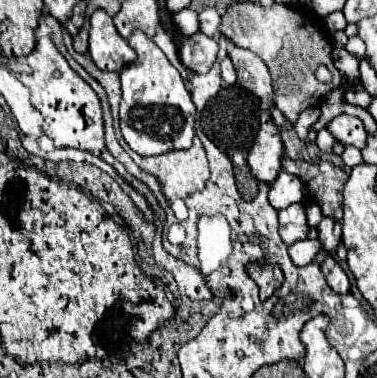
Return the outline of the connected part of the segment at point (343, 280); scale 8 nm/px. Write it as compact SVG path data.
M326 256L324 264L322 264L322 272L324 272L324 278L328 282L328 286L336 292L336 294L346 294L350 284L348 284L348 276L344 274L344 270L340 268L340 264L332 258L332 256Z

